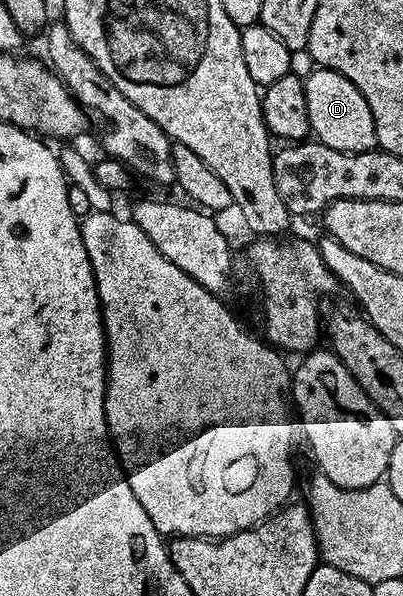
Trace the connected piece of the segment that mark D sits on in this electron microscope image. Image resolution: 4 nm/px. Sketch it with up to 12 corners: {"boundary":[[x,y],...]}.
{"boundary":[[313,67],[303,81],[315,139],[343,152],[377,147],[354,82]]}

